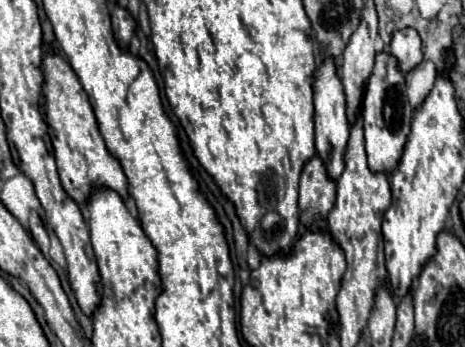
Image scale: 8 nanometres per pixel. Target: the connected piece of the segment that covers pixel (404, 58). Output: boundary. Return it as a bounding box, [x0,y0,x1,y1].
[387,28,423,74]

